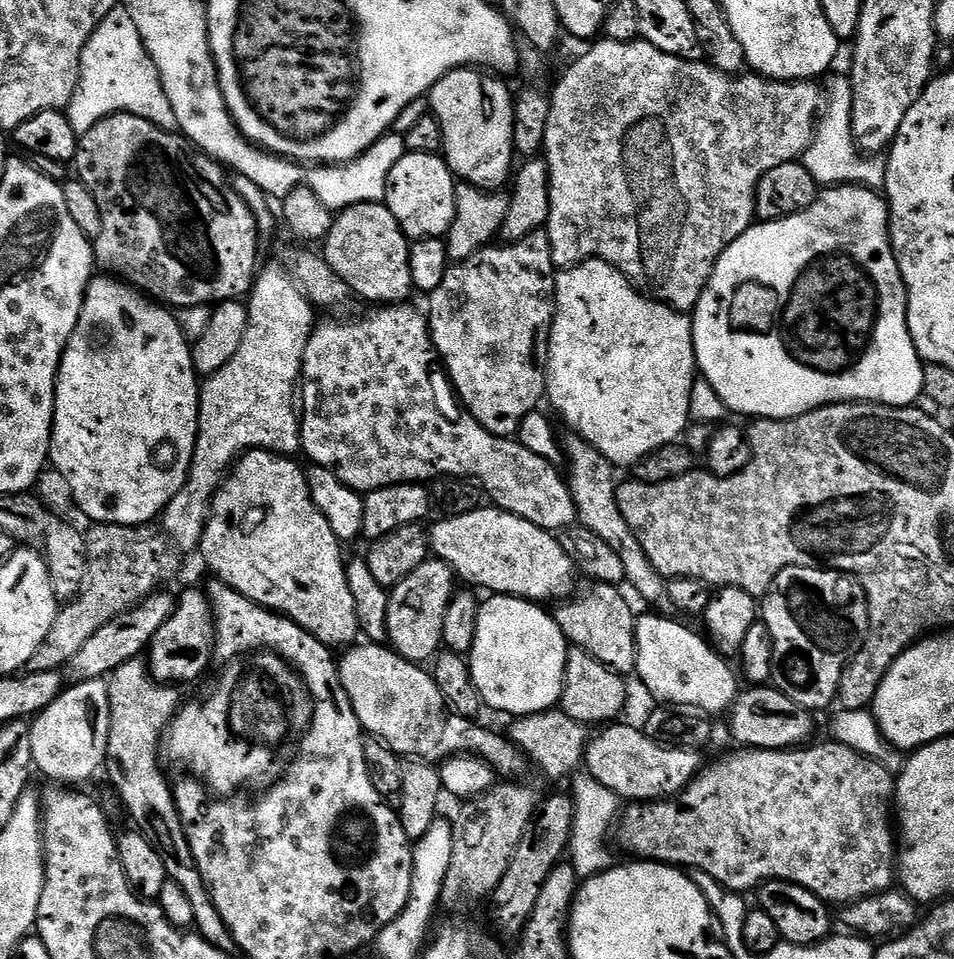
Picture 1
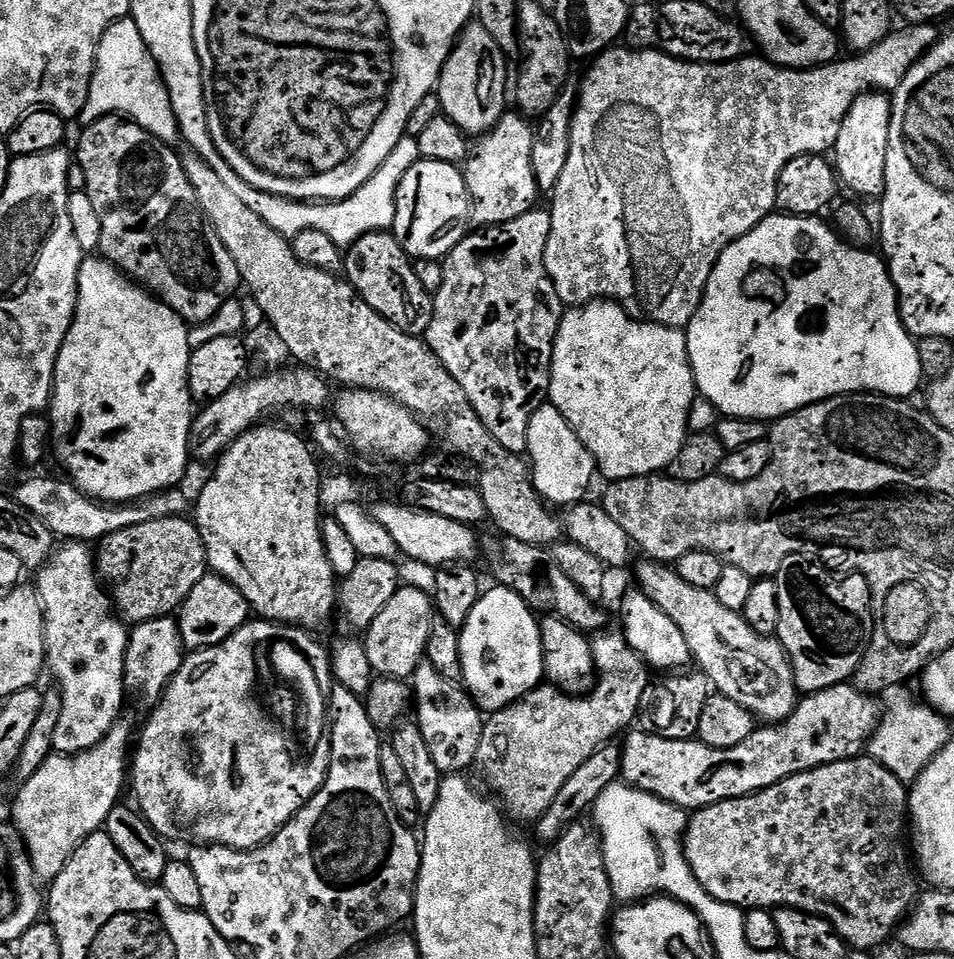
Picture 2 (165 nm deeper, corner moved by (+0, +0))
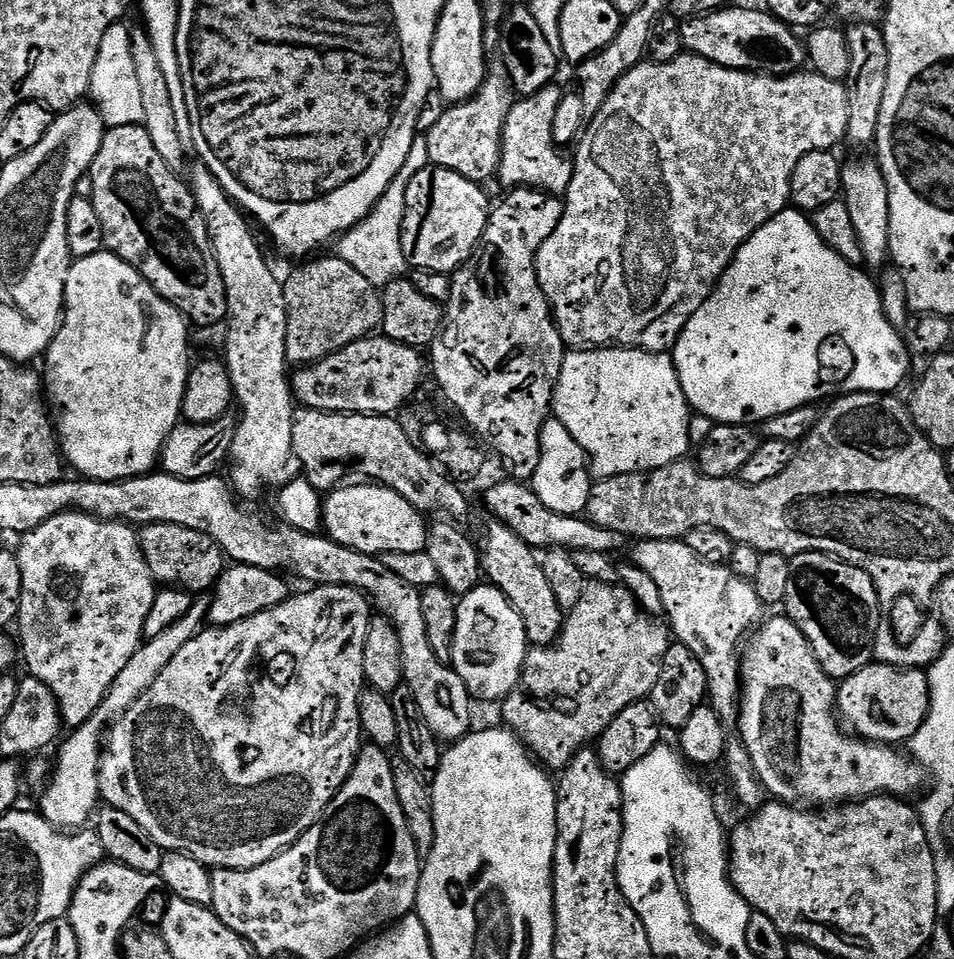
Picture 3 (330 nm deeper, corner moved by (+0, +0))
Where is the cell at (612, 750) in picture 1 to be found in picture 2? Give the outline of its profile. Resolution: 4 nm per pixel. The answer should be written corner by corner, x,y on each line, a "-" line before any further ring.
849,682
805,695
783,722
757,727
756,731
750,734
750,738
746,738
746,742
738,742
738,746
730,746
726,750
706,746
698,738
671,740
658,738
649,732
632,730
622,740
620,775
623,783
631,788
654,794
685,810
705,808
723,800
742,798
749,796
751,792
761,792
764,788
782,782
788,776
861,755
868,747
868,739
873,730
878,726
881,711
881,701
875,695
859,692
855,683

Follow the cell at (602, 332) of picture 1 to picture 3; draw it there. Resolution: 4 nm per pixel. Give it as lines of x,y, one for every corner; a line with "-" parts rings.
615,346
565,351
552,411
582,446
595,479
649,472
689,455
688,399
668,352

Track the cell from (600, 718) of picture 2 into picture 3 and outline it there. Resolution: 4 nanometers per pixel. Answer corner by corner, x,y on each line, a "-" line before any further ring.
593,583
591,586
585,587
582,602
578,602
578,606
574,606
567,613
564,629
560,632
560,638
555,644
548,645
547,648
533,647
524,665
520,671
520,681
516,683
516,689
505,696
502,701
504,707
503,723
507,725
511,731
515,732
525,745
530,749
533,757
545,769
551,770
553,773
563,773
564,767
568,765
583,748
589,747
593,742
599,741
600,735
606,730
606,726
610,726
610,722
614,722
614,718
618,718
618,714
622,714
622,710
626,710
626,706
630,706
639,700
648,700
654,690
654,682
658,682
658,674
662,674
662,658
666,658
666,650
670,643
670,628
667,623
659,624
655,615
644,611
636,602
636,597
623,586
613,586
610,584

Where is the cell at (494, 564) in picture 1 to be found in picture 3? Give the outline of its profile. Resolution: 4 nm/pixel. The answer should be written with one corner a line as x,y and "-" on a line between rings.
348,482
327,493
324,500
322,528
328,539
334,542
358,550
367,556
382,558
388,552
414,554
425,551
428,547
429,525
424,524
424,520
426,520
425,513
420,512
414,506
410,506
410,502
406,502
406,498
402,498
402,494
375,482

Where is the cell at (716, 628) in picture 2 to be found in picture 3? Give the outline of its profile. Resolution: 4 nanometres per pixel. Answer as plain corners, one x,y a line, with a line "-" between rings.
787,615
765,619
755,629
742,652
738,729
739,739
750,754
765,793
793,806
839,806
881,794
908,798
911,792
919,793
925,787
926,773
915,760
907,755
899,756
895,747
874,744
852,734
844,736
845,729
836,711
837,687
837,681
827,676
822,666
818,666
818,658
814,658
814,650
810,650
802,630
798,630

